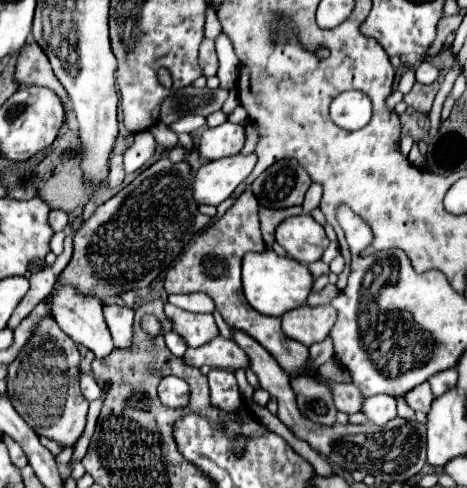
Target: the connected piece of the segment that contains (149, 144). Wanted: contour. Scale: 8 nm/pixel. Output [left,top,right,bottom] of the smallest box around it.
[124,132,156,174]

